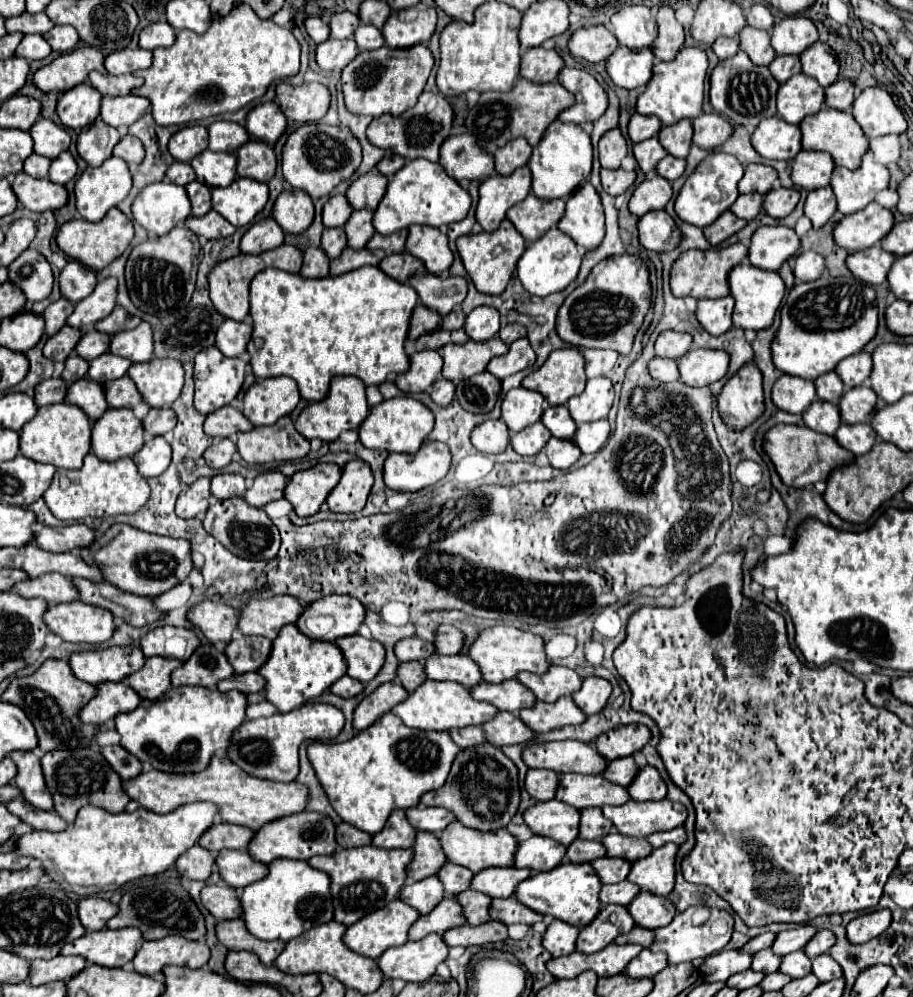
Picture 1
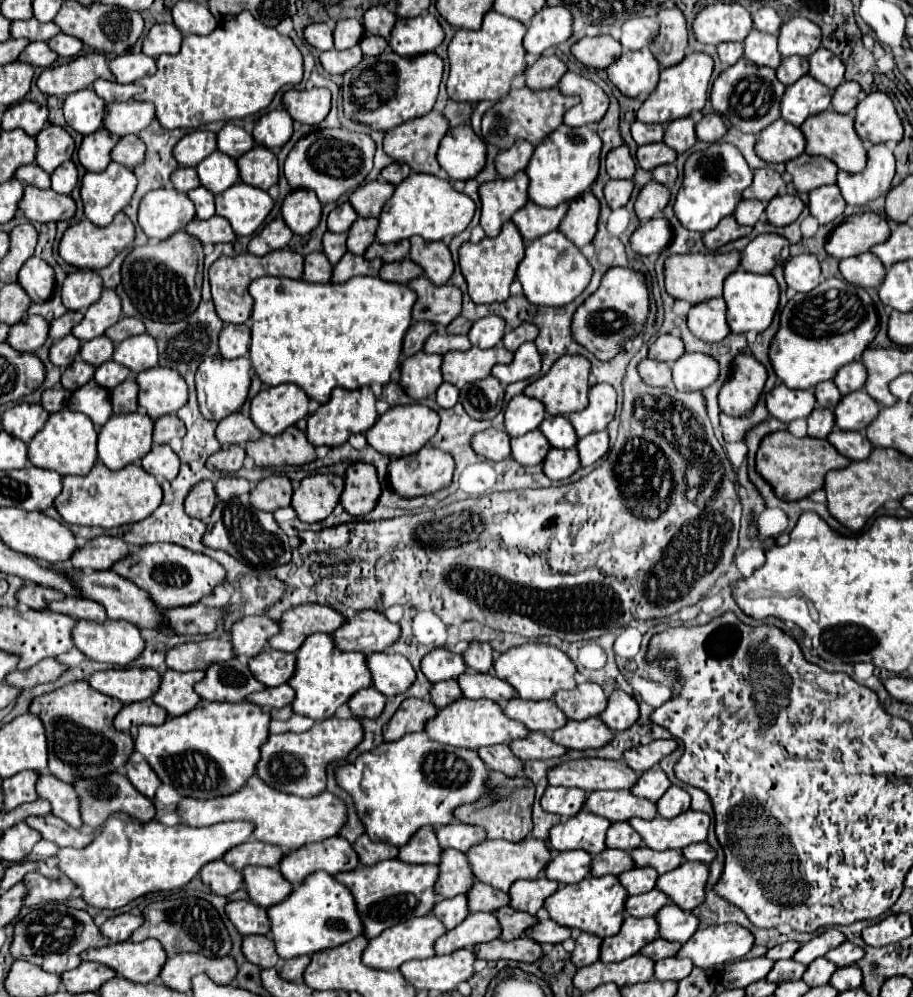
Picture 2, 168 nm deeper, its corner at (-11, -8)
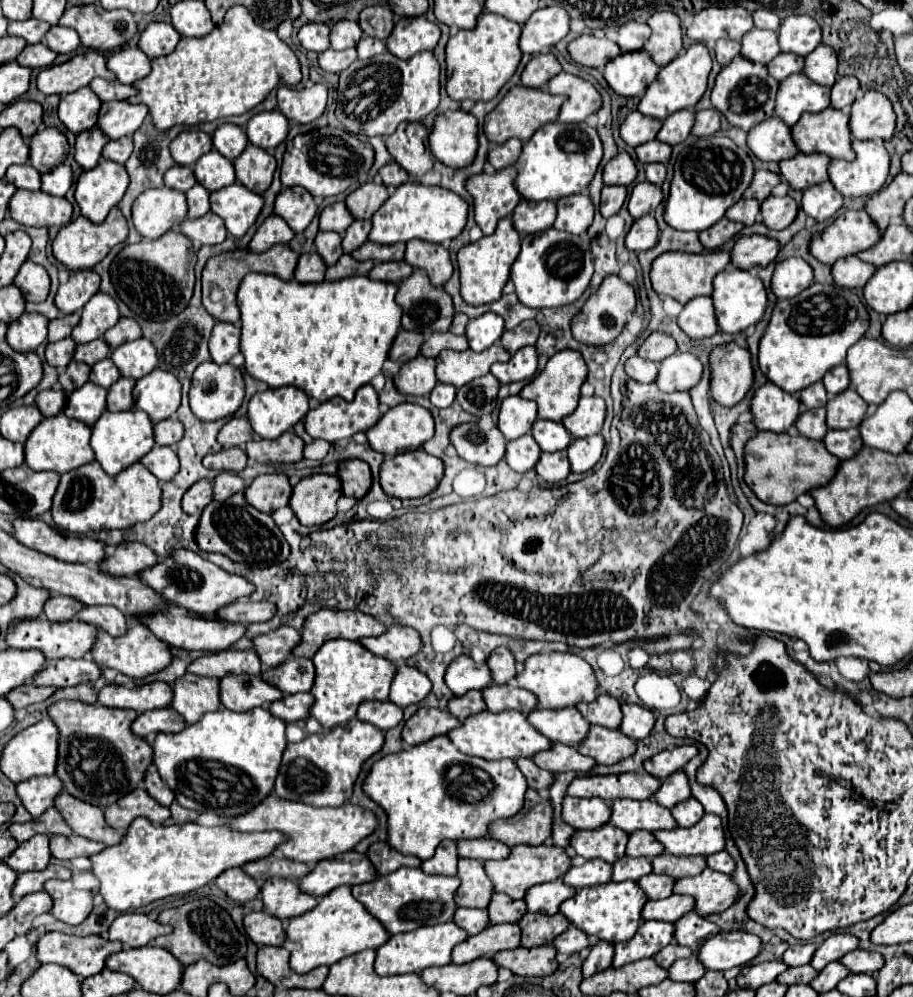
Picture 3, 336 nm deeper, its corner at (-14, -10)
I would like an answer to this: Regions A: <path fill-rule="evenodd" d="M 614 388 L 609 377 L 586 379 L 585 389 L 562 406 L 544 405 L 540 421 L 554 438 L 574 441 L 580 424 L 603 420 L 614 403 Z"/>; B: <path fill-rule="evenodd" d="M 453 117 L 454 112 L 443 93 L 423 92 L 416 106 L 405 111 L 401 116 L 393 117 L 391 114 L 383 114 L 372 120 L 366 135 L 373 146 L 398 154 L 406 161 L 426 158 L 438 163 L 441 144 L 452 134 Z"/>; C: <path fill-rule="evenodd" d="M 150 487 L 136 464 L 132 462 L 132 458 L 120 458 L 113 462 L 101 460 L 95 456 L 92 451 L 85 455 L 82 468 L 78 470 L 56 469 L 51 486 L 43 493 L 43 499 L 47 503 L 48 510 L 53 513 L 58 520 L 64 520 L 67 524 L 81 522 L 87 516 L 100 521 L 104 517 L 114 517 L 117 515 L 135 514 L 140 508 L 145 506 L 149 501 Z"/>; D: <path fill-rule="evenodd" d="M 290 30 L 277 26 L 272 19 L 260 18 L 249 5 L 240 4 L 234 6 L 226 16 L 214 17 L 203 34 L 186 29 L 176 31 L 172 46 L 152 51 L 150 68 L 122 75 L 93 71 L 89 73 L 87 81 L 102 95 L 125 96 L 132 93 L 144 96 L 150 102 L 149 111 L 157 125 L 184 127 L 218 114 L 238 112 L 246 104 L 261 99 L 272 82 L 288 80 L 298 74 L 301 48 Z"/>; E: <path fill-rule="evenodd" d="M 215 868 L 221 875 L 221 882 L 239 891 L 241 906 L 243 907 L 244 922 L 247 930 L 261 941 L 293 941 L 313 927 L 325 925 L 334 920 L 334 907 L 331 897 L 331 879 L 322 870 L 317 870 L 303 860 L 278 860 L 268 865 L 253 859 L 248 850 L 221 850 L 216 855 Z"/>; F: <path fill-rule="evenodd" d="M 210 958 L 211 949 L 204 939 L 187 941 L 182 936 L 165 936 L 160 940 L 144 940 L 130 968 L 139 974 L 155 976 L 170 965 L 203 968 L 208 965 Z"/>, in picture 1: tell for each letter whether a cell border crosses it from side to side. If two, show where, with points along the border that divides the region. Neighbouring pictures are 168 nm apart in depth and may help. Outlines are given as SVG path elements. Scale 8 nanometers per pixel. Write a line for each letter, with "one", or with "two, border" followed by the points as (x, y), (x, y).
A: two, border (566, 405), (565, 408), (569, 416), (577, 425)
B: one
C: one
D: two, border (133, 74), (136, 74), (141, 79), (141, 84), (132, 92)
E: two, border (268, 865), (268, 873), (261, 880), (250, 882), (239, 892)
F: one

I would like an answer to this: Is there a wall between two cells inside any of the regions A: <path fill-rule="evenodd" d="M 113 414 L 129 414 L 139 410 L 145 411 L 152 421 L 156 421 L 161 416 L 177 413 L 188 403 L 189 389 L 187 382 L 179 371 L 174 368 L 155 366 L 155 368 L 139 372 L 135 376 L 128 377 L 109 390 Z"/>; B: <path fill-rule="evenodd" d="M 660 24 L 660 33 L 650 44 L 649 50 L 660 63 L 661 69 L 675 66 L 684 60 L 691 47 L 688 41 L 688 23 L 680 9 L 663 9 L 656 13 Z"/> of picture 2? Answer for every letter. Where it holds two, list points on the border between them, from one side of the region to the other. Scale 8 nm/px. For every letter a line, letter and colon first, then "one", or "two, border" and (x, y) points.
A: two, border (134, 376), (138, 386), (137, 403), (140, 409)
B: one

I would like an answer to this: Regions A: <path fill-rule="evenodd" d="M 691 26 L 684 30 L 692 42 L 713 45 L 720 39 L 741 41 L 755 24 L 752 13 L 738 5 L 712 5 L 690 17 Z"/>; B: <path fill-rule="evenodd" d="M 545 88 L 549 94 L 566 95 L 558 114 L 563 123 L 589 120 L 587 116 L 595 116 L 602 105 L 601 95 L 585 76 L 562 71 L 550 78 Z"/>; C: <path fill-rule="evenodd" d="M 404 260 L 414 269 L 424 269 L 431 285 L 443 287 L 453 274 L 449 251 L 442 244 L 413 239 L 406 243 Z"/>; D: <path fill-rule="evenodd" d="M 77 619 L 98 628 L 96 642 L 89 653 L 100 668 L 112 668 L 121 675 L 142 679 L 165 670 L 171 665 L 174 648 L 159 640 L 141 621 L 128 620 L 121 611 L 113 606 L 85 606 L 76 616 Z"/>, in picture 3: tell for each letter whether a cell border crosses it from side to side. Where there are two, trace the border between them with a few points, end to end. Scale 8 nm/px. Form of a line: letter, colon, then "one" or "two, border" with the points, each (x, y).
A: one
B: one
C: one
D: two, border (129, 620), (128, 627), (122, 635), (113, 636), (103, 629), (98, 629)

